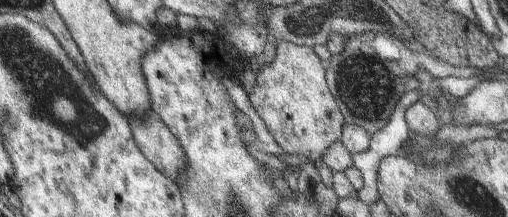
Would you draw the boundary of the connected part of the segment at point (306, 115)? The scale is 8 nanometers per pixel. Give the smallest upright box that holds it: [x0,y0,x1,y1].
[246,41,345,163]

